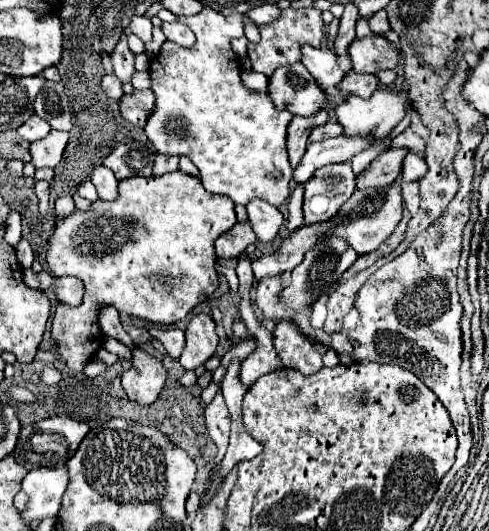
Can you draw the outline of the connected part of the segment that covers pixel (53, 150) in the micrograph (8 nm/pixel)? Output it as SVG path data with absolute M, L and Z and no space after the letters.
M51 131L45 139L39 139L35 143L31 143L31 161L35 163L35 167L55 167L65 151L69 133L65 131Z

